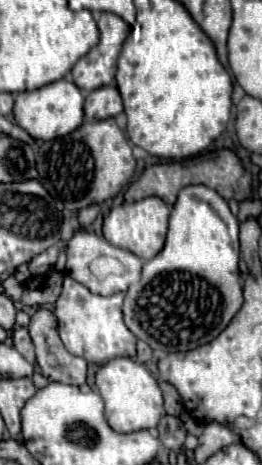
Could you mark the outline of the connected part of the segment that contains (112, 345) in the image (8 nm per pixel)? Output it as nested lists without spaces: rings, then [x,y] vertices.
[[[64,277],[62,293],[56,301],[54,315],[58,317],[60,339],[72,355],[80,355],[92,363],[104,363],[114,357],[134,357],[136,355],[136,337],[128,331],[122,321],[122,301],[124,293],[114,293],[110,297],[94,295],[82,283],[72,277]]]

